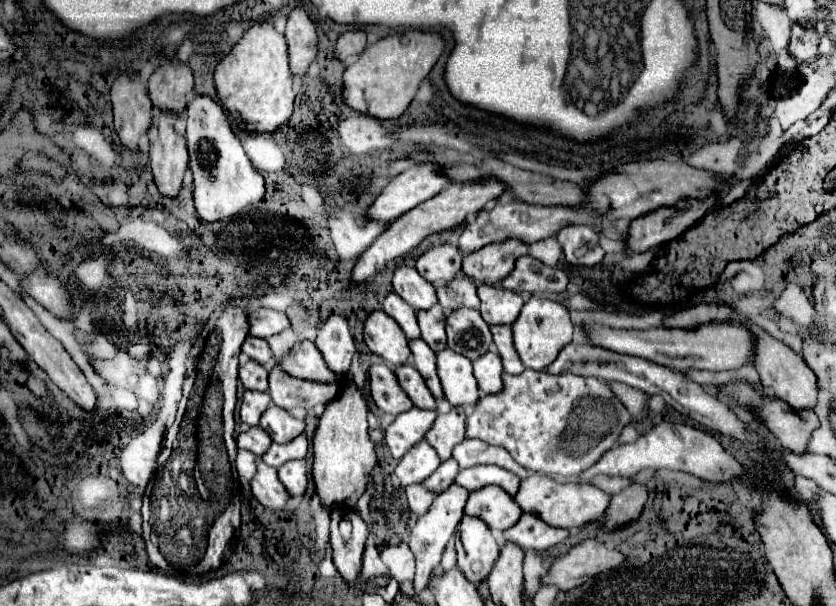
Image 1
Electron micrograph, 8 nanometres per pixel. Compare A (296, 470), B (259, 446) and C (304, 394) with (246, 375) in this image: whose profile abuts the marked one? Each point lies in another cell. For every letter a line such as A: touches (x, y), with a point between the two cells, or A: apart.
A: apart
B: apart
C: touches (267, 379)

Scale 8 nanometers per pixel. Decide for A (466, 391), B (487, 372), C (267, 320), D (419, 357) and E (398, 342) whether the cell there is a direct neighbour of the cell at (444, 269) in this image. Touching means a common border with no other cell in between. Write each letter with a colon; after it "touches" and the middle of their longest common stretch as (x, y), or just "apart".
A: apart
B: apart
C: apart
D: apart
E: apart

